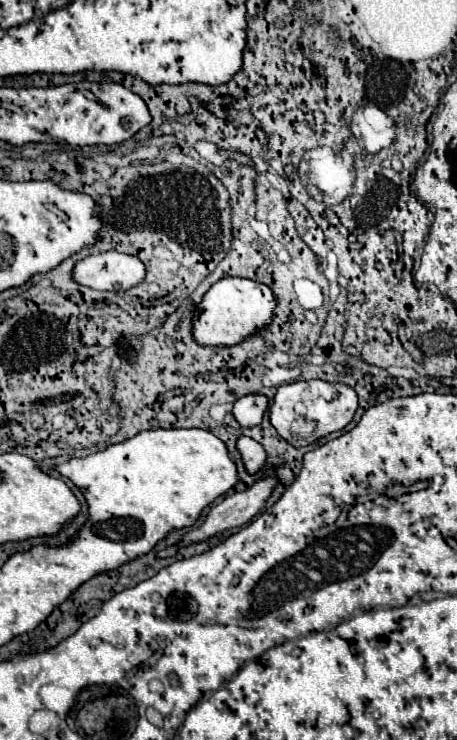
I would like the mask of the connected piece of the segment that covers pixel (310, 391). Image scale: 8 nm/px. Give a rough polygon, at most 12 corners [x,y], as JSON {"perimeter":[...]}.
{"perimeter":[[308,380],[280,386],[268,413],[294,448],[342,430],[358,396]]}

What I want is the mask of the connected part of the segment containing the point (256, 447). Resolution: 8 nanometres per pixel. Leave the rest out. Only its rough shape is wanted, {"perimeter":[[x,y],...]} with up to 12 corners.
{"perimeter":[[240,438],[238,450],[250,474],[262,470],[266,454],[252,438]]}

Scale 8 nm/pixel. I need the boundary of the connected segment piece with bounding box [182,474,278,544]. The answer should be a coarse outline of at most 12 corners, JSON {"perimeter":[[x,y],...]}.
{"perimeter":[[262,476],[210,510],[182,544],[244,526],[266,506],[278,476]]}

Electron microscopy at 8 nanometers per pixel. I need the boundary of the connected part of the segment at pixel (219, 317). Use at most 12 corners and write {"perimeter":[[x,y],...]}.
{"perimeter":[[222,278],[198,304],[194,340],[236,346],[268,328],[266,284]]}

